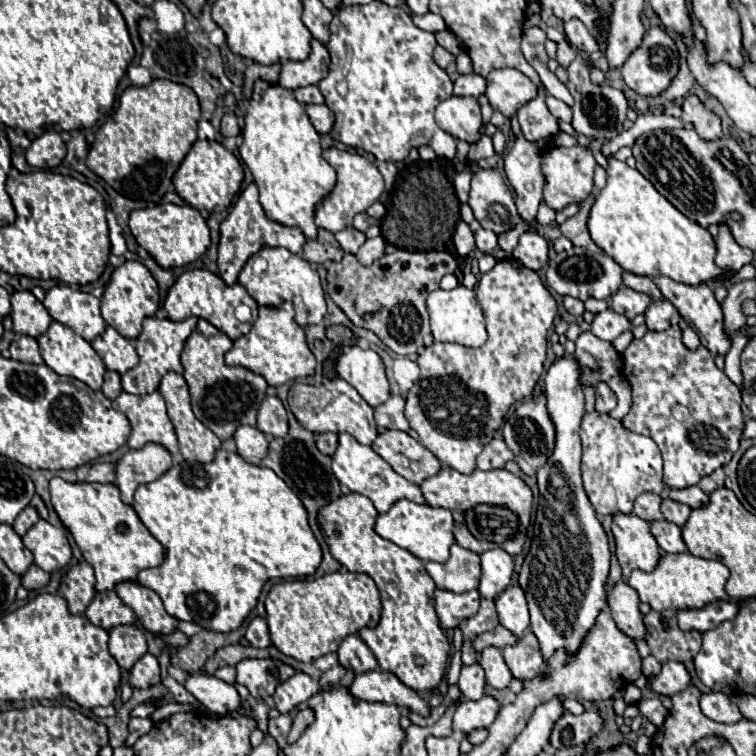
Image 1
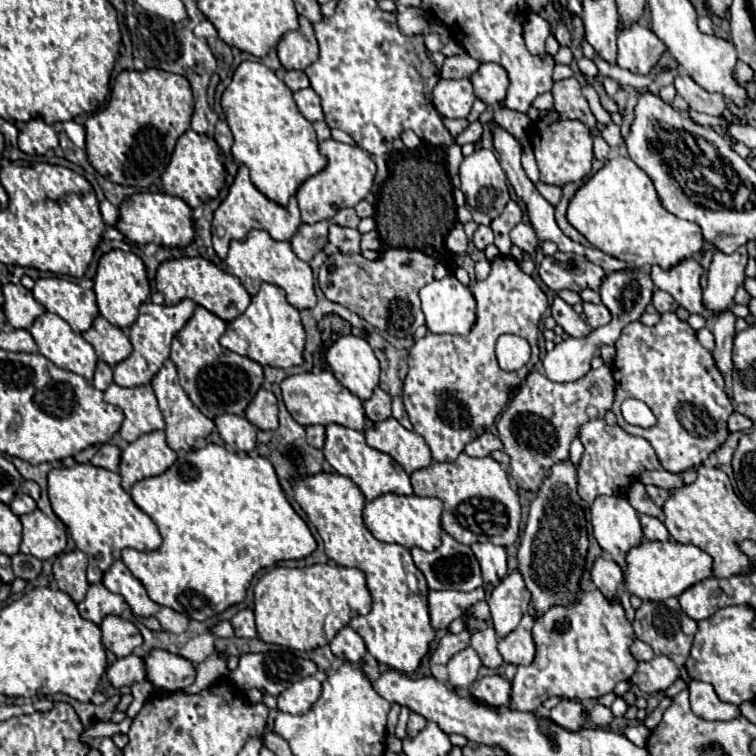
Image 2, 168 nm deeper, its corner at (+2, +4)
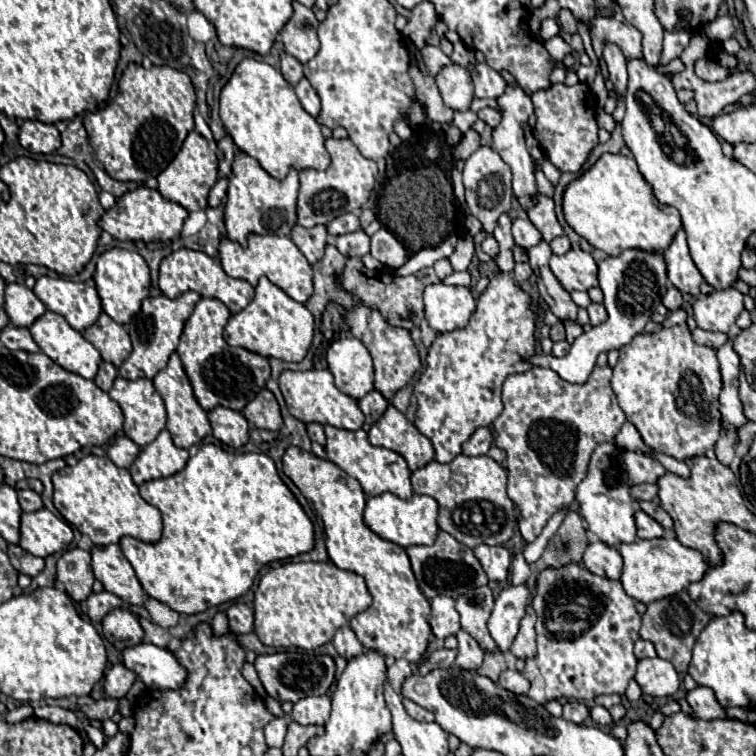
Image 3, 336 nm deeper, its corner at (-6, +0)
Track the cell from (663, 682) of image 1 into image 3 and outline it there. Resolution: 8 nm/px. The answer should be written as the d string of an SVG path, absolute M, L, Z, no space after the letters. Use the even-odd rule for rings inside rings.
M645 658L639 660L635 680L641 686L643 694L649 696L673 696L679 688L679 676L667 660L661 658Z

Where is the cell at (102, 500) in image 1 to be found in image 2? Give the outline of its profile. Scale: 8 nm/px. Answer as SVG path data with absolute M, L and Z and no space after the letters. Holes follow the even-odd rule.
M75 464L73 468L53 468L49 472L49 500L53 512L71 532L79 550L89 558L89 584L101 582L105 570L121 558L125 548L151 552L161 546L161 534L153 520L121 488L121 476L93 464Z

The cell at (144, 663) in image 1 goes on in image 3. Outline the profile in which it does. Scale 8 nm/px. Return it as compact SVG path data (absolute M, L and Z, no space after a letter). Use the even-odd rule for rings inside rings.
M115 664L109 672L105 672L105 678L103 678L105 696L107 698L115 698L115 700L123 698L129 692L131 684L135 682L135 678L137 676L129 668L125 668L123 664Z

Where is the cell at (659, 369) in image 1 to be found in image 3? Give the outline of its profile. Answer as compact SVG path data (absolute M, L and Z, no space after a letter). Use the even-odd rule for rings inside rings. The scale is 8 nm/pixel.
M687 324L663 328L657 334L637 334L625 344L613 368L611 388L627 420L657 452L689 460L711 450L721 434L719 360L713 348L693 342Z

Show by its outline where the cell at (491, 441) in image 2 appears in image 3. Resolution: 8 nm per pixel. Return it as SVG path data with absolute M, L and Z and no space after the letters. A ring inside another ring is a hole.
M477 428L473 436L463 444L463 454L465 456L481 456L487 454L487 450L493 444L493 434L489 428Z

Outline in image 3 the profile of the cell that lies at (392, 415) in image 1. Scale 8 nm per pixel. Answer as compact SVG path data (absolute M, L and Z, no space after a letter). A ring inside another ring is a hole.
M377 390L367 392L361 400L357 400L357 404L359 404L361 412L365 414L365 418L367 418L369 422L377 422L377 420L381 418L381 414L385 412L385 408L389 406L389 402L387 402L387 400L381 396L381 392L377 392Z

